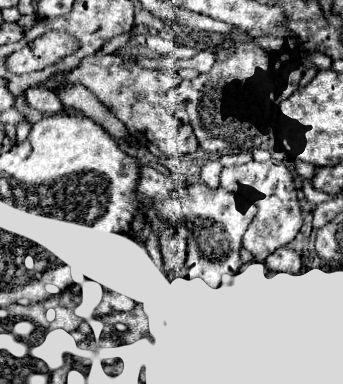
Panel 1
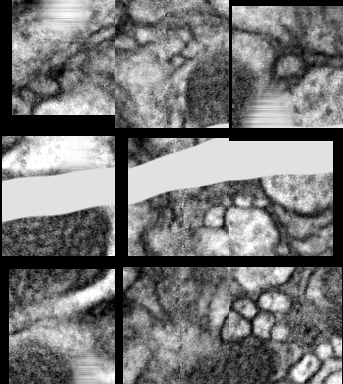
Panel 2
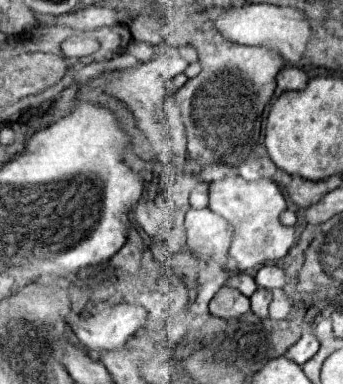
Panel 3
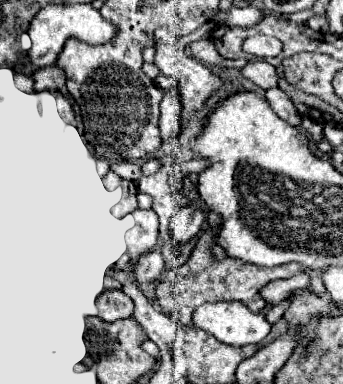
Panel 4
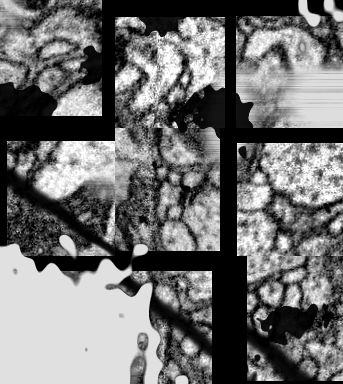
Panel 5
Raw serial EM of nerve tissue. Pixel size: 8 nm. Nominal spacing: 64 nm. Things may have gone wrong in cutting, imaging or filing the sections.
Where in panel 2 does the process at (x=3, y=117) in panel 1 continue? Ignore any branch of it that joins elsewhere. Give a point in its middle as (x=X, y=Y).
(x=24, y=107)

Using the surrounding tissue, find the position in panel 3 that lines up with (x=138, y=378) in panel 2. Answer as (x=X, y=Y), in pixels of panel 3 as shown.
(x=126, y=345)

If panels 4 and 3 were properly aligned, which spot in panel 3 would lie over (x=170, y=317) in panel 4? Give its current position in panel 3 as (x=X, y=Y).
(x=172, y=317)

